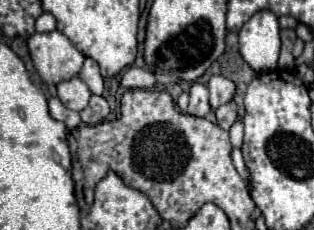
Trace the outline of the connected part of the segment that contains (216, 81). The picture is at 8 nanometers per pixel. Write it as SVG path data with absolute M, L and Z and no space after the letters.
M212 76L208 82L208 90L212 110L216 110L216 106L222 106L224 102L230 102L234 96L234 84L224 76Z

